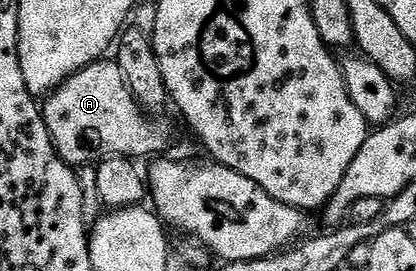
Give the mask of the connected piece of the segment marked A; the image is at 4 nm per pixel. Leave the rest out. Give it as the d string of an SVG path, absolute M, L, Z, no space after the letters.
M114 59L94 61L69 77L45 98L42 117L54 150L71 167L97 166L109 157L153 158L165 154L162 152L170 145L169 127L162 119L151 119L136 103Z

